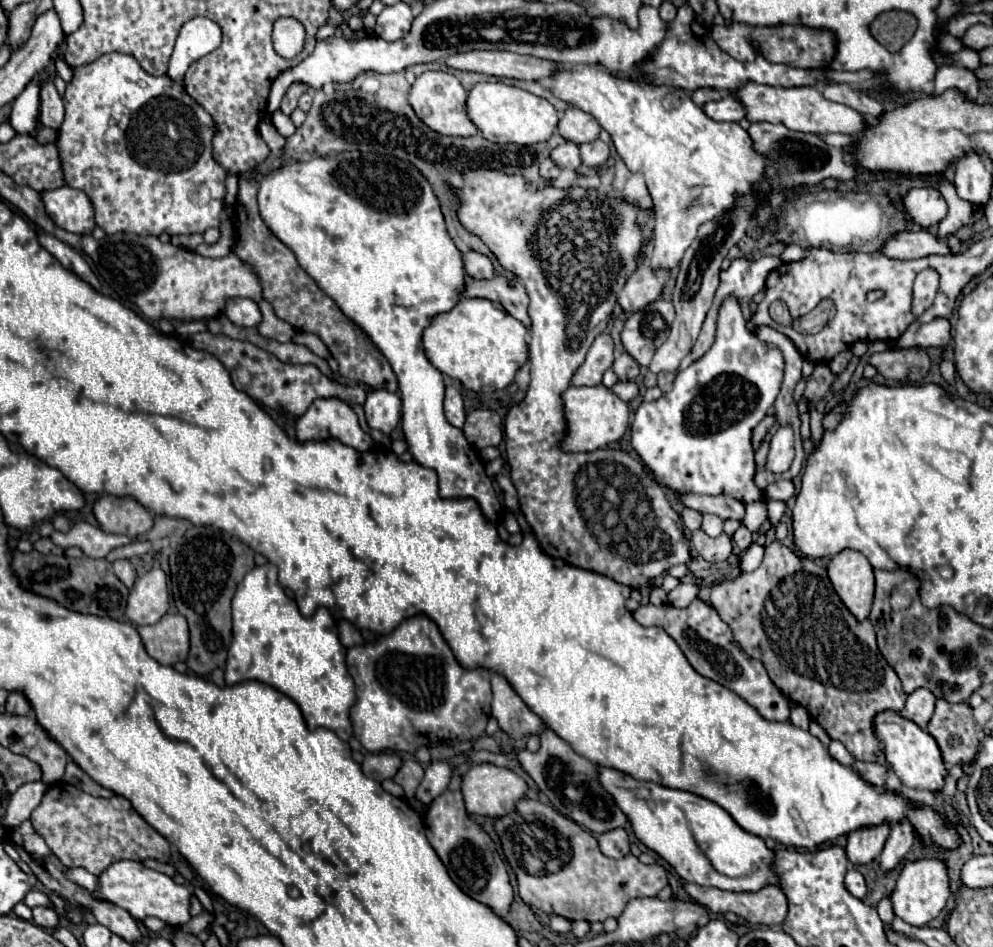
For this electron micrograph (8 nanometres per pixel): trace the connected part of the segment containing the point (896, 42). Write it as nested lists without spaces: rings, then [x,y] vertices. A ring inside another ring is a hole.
[[[892,10],[880,14],[870,24],[870,34],[890,52],[898,52],[916,32],[916,18],[908,12]]]

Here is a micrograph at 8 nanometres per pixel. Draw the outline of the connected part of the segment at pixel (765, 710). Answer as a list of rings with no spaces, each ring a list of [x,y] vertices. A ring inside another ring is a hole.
[[[696,598],[686,608],[674,608],[668,604],[666,606],[646,604],[634,612],[634,618],[642,626],[664,628],[676,640],[676,644],[682,648],[682,652],[686,654],[688,662],[694,666],[696,672],[700,672],[702,676],[706,676],[706,678],[710,678],[722,686],[726,686],[732,692],[736,692],[742,700],[746,700],[752,708],[756,708],[758,714],[764,716],[766,720],[780,720],[780,722],[788,720],[790,708],[788,708],[788,700],[784,698],[784,694],[780,694],[780,690],[766,676],[764,666],[750,660],[736,646],[736,642],[732,640],[730,626],[720,620],[718,612],[710,604],[702,602],[700,598]]]

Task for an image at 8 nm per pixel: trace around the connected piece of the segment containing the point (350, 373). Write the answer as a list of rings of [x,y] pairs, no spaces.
[[[240,180],[238,188],[238,200],[236,200],[236,230],[238,238],[234,244],[234,254],[252,264],[256,274],[262,280],[264,298],[274,306],[274,312],[278,318],[286,320],[300,332],[316,334],[324,340],[328,346],[332,358],[340,364],[340,376],[356,382],[364,382],[370,388],[384,388],[388,392],[398,392],[396,376],[390,368],[390,362],[384,358],[384,354],[372,344],[372,340],[350,320],[342,314],[342,310],[336,306],[332,298],[328,298],[318,284],[300,268],[296,256],[290,248],[286,248],[274,234],[270,236],[268,226],[262,222],[258,204],[256,204],[256,192],[258,184],[256,180],[246,182]]]

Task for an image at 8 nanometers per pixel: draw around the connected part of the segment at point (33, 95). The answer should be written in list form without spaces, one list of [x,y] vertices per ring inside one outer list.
[[[32,80],[24,92],[16,98],[10,114],[10,126],[16,134],[34,134],[38,122],[38,106],[40,106],[40,86]]]

